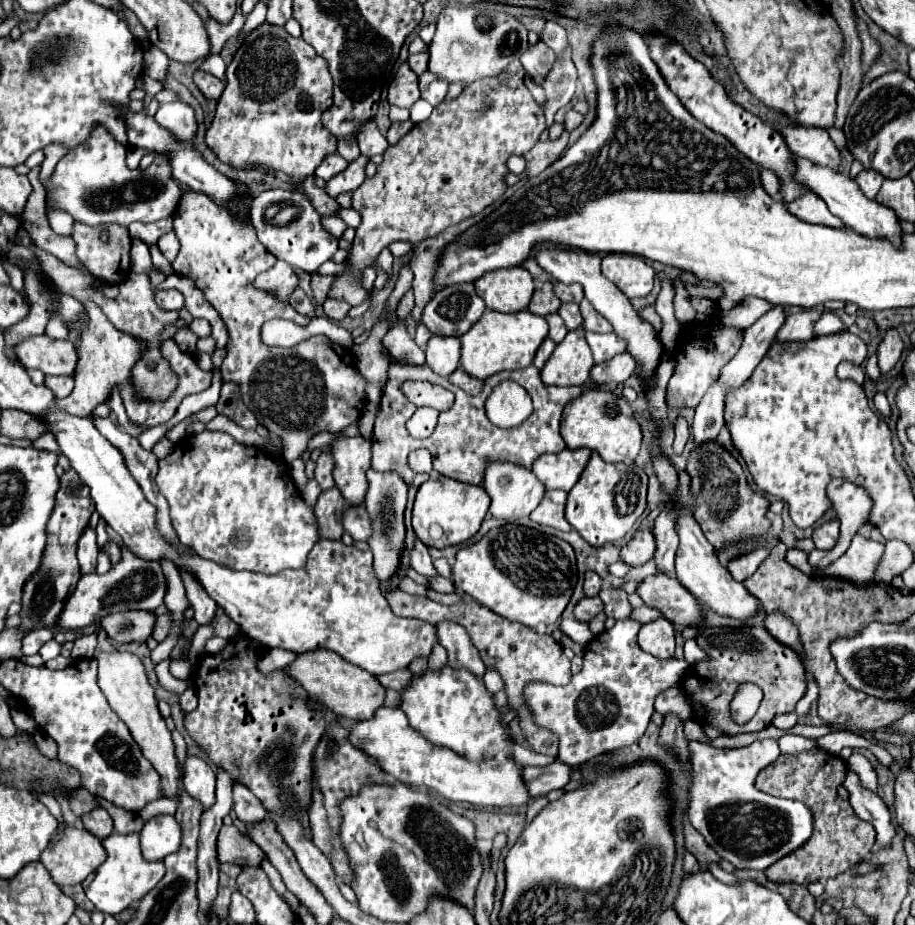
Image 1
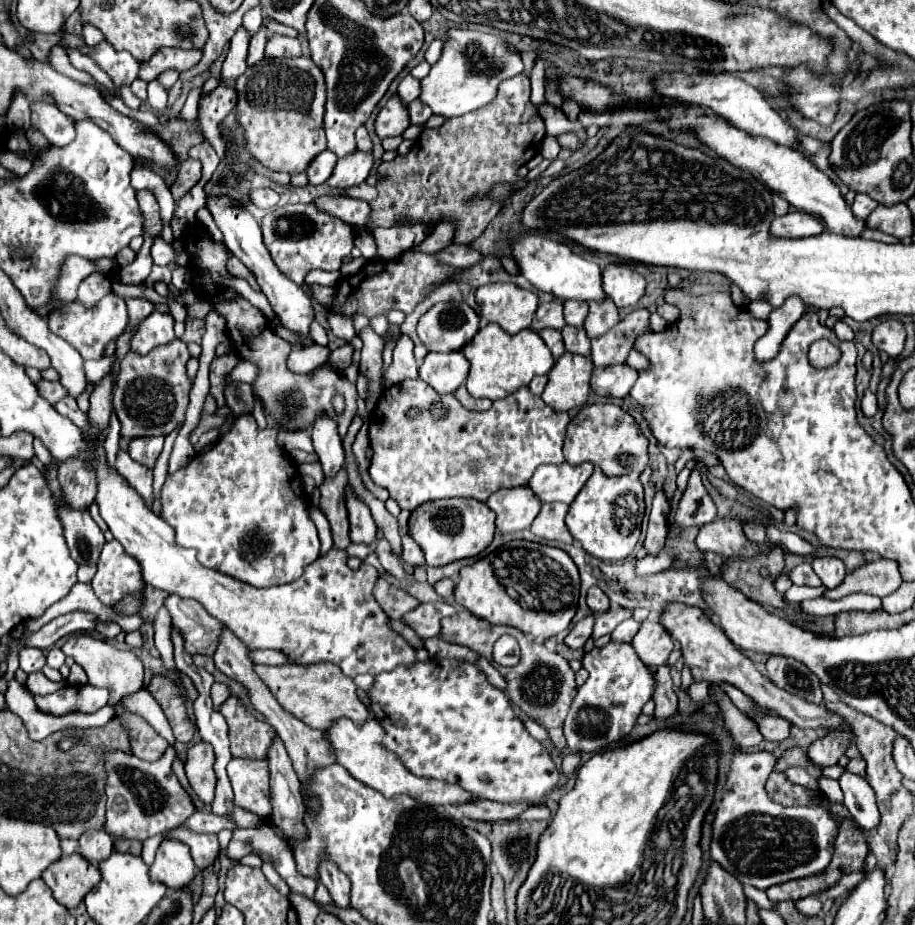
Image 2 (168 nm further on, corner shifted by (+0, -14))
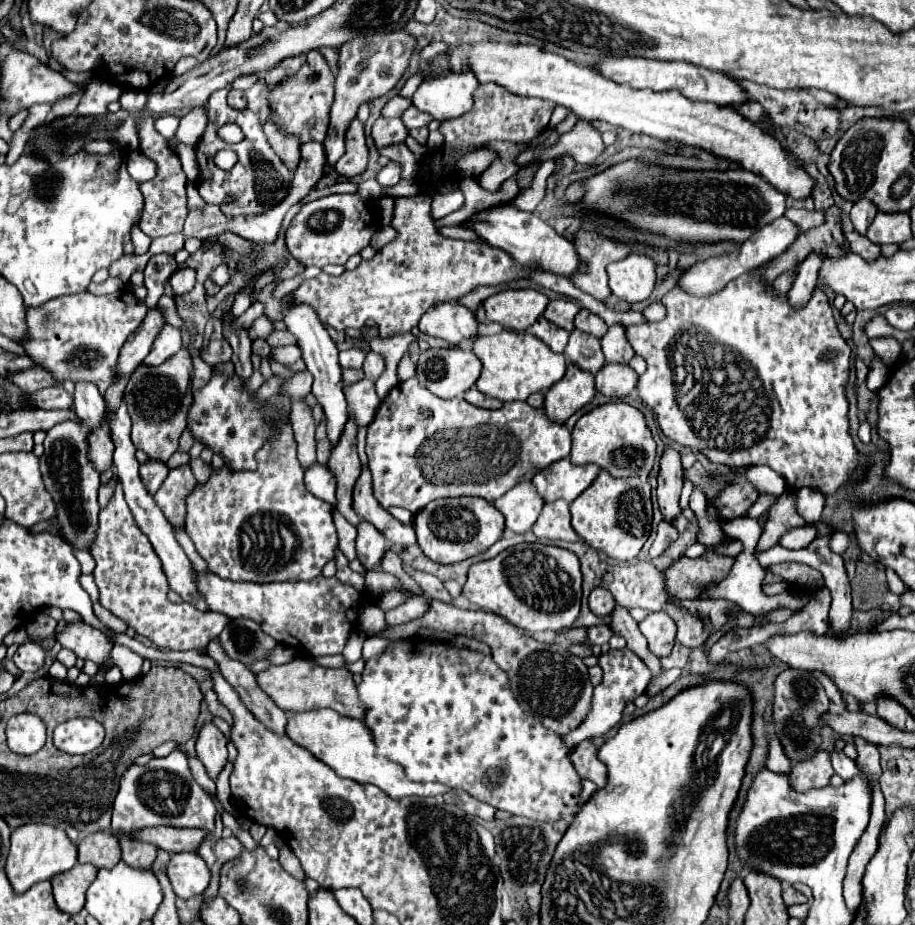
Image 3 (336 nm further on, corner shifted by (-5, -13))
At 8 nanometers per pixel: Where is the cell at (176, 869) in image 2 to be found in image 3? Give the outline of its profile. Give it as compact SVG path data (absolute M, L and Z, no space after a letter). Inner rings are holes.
M193 852L173 854L167 864L167 876L179 898L191 898L203 894L211 878L203 858Z

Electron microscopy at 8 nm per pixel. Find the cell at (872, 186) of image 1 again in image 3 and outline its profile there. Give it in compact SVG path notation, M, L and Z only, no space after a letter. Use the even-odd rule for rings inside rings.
M869 200L855 202L851 208L851 220L855 224L855 230L865 234L867 226L873 222L875 214L877 214L877 206L873 206L873 202L869 202Z

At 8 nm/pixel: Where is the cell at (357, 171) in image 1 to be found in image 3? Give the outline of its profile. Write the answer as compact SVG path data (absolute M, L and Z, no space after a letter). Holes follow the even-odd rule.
M353 120L351 128L347 130L347 152L335 164L335 172L347 180L353 180L355 176L367 170L367 164L369 164L369 150L365 144L363 124L359 120Z

